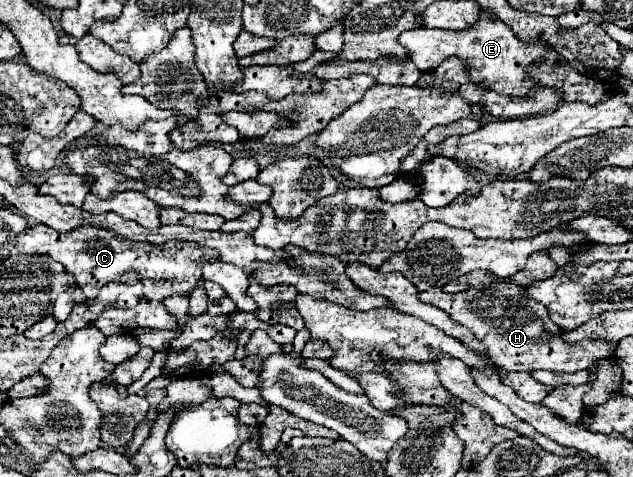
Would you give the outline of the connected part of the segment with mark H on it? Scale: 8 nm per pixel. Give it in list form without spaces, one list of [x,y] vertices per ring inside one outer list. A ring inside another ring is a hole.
[[[500,281],[486,287],[470,287],[460,293],[444,293],[434,287],[424,291],[424,303],[440,307],[454,321],[462,323],[466,329],[474,333],[474,337],[486,345],[486,357],[494,361],[502,371],[564,371],[574,373],[580,369],[588,369],[594,359],[614,357],[616,343],[606,341],[578,341],[566,343],[562,339],[562,329],[550,319],[546,307],[530,295],[526,295],[526,287],[516,287],[510,281]]]

